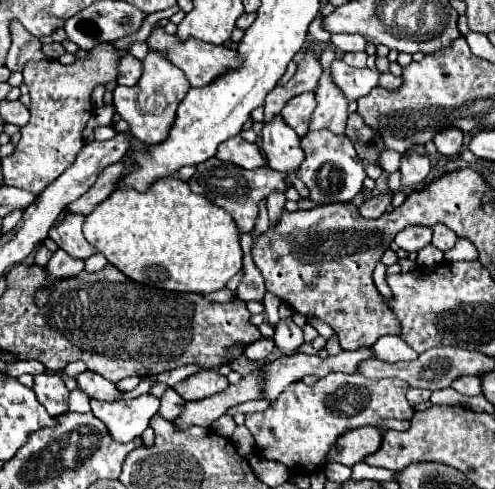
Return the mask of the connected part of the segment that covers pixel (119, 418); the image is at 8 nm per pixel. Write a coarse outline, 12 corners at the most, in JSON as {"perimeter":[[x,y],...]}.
{"perimeter":[[141,395],[129,401],[91,399],[117,443],[129,443],[147,429],[159,399]]}

